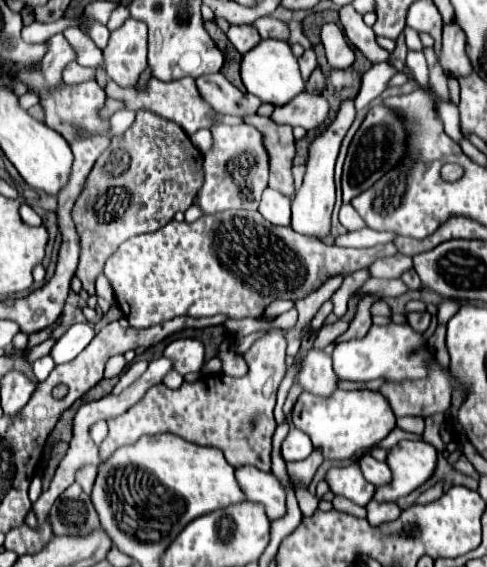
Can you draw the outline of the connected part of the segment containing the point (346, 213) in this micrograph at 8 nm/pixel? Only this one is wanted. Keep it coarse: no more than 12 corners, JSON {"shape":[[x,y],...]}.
{"shape":[[343,204],[339,220],[347,230],[359,230],[365,222],[351,204]]}

